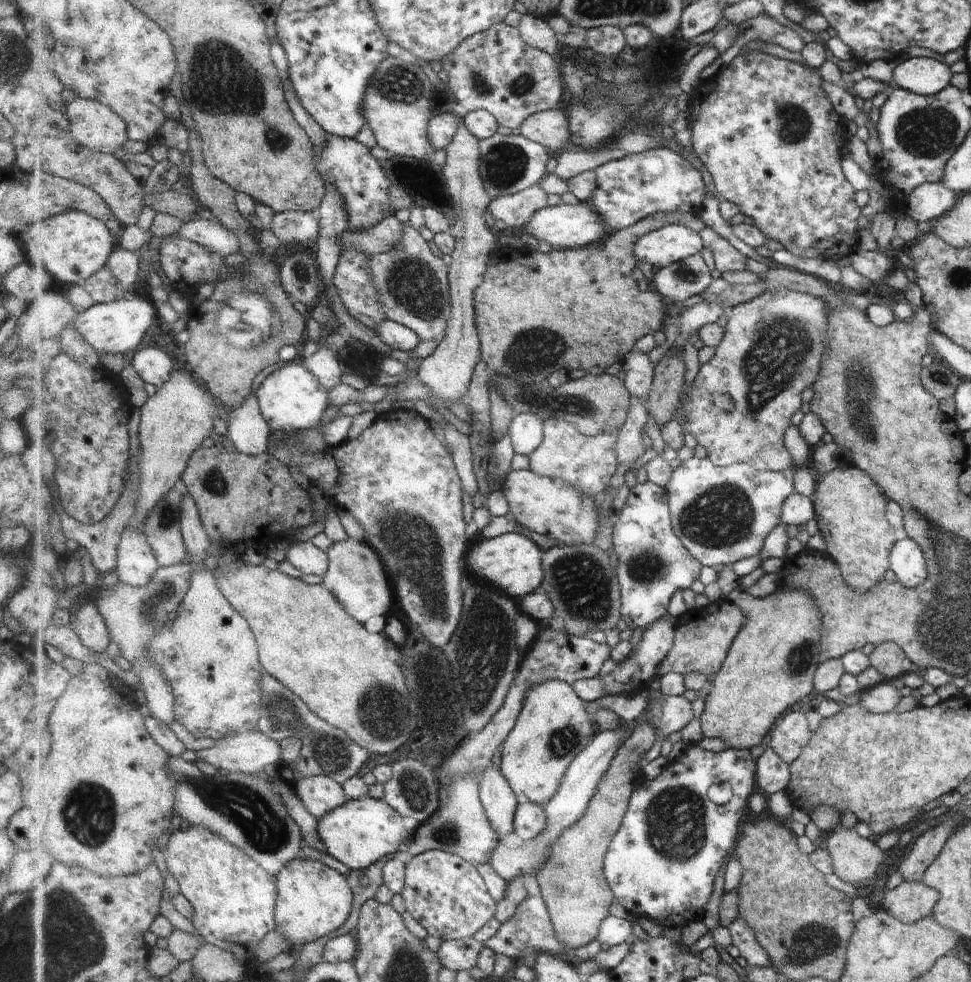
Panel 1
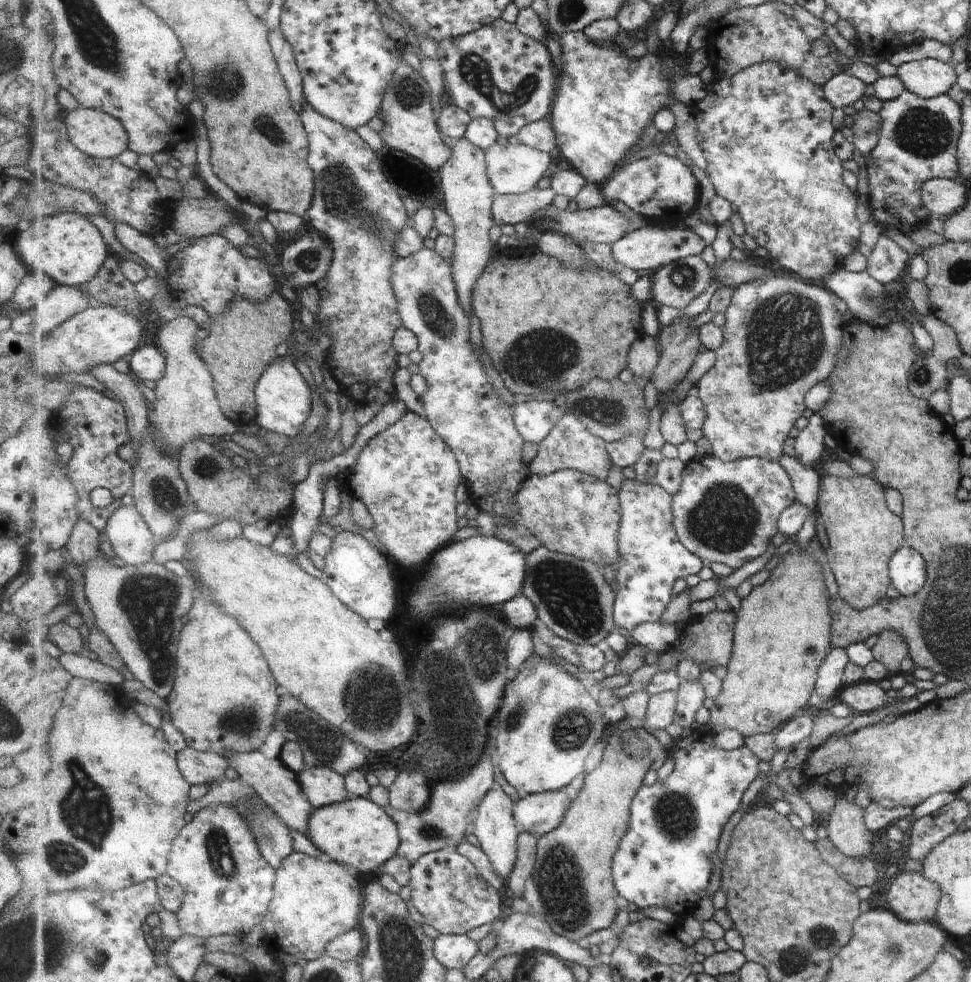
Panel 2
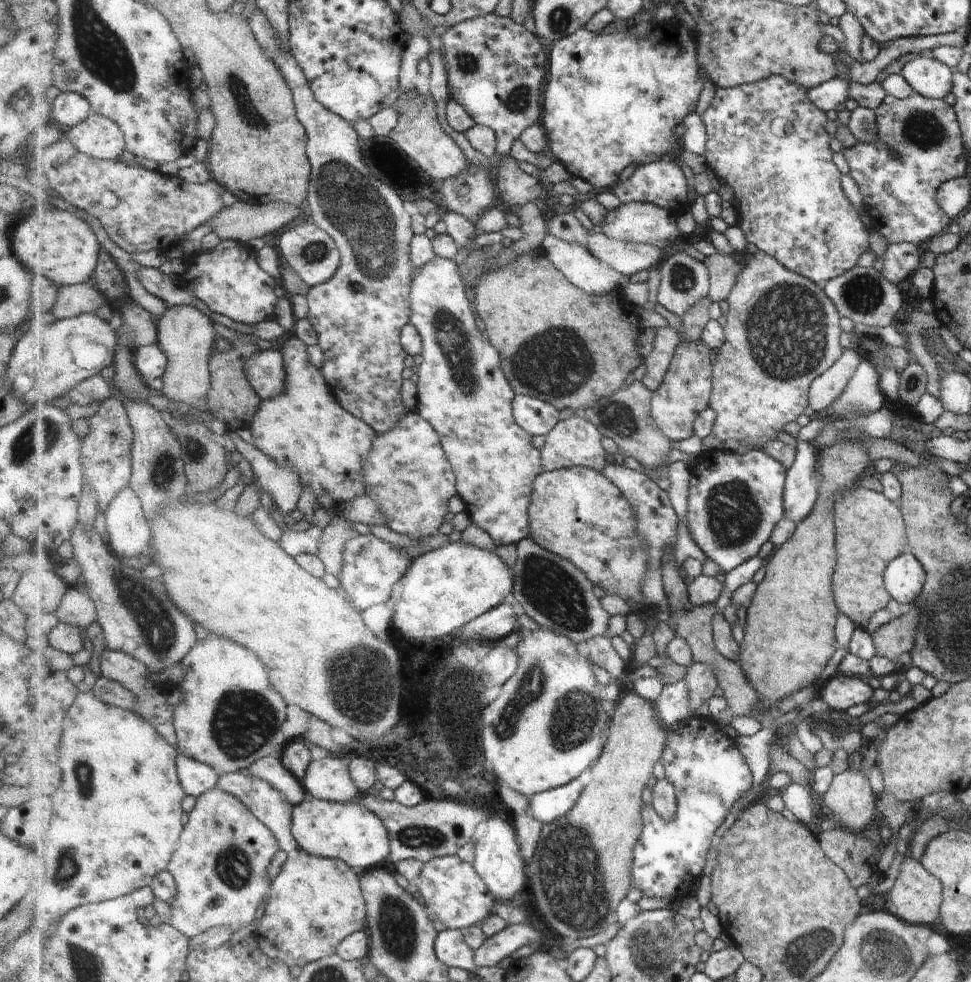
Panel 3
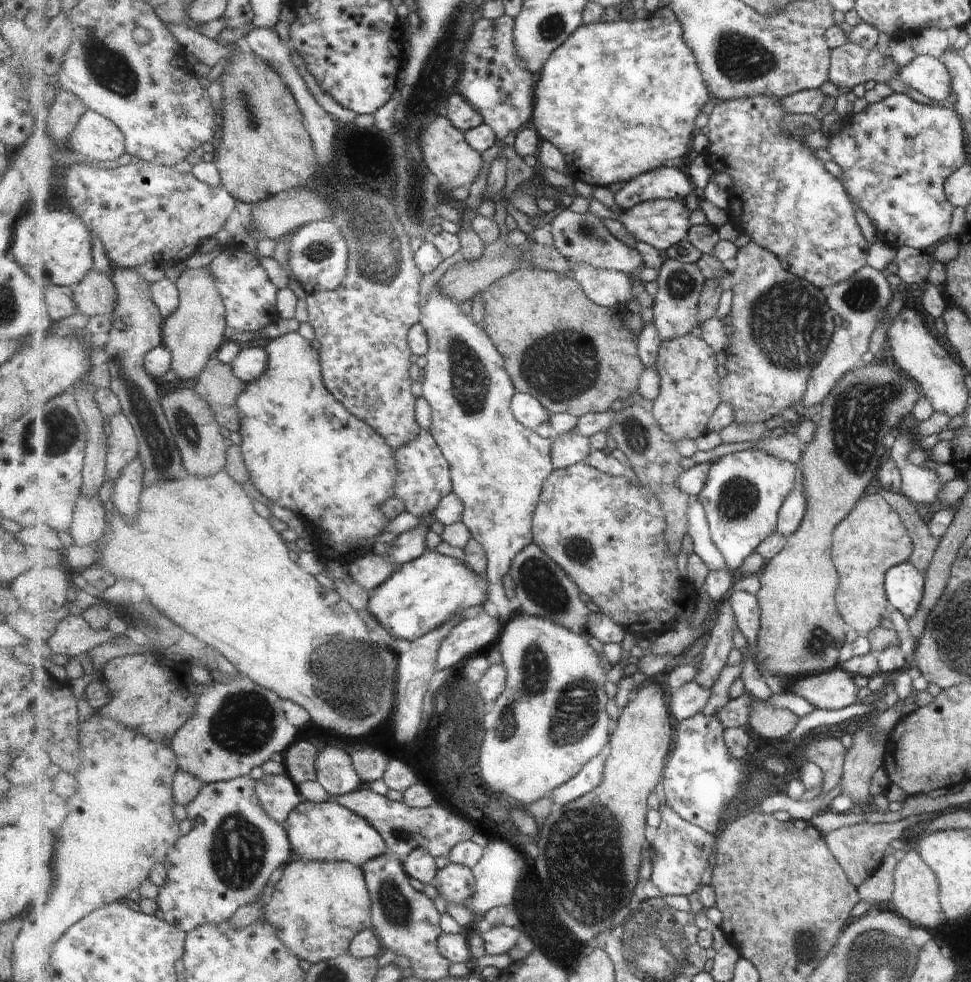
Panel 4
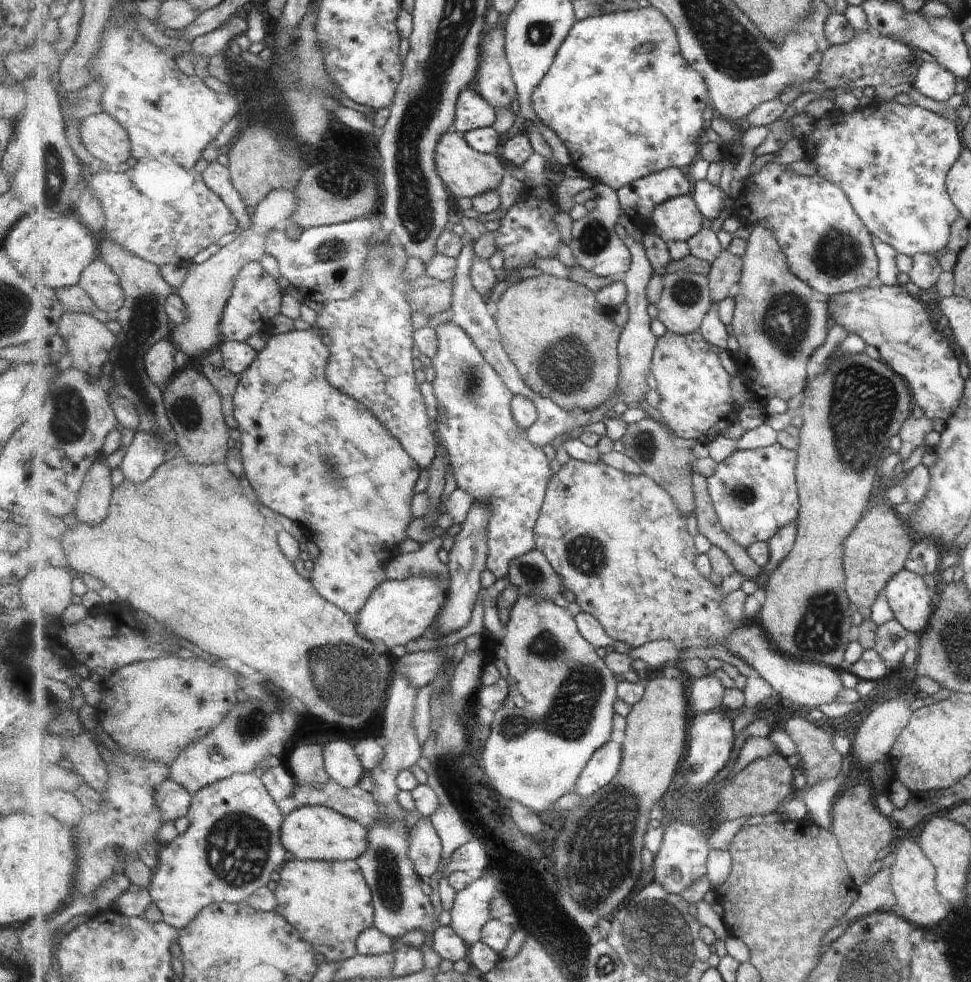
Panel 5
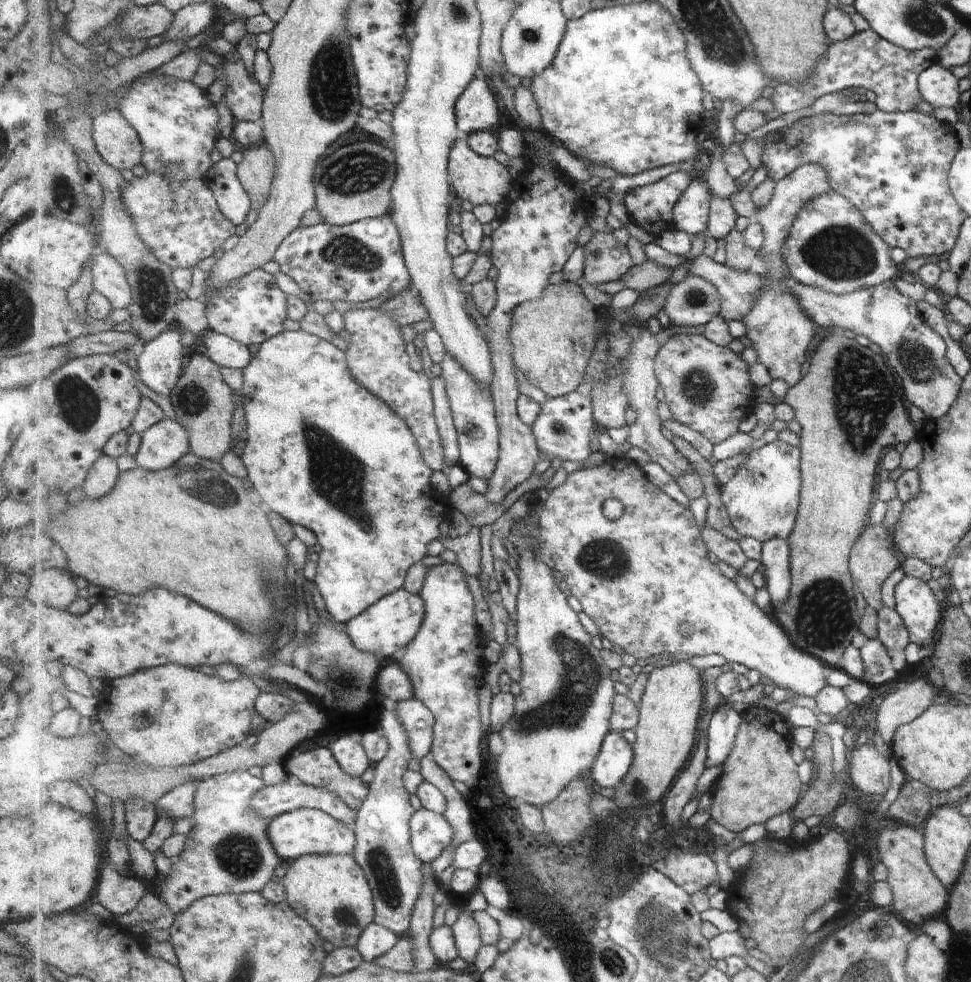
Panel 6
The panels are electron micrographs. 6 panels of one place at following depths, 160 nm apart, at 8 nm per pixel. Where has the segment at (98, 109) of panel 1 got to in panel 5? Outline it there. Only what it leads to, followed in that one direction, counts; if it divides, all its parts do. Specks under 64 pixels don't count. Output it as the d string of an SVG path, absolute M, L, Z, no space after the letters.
M104 110L83 121L82 139L88 151L109 166L123 164L132 156L128 130Z

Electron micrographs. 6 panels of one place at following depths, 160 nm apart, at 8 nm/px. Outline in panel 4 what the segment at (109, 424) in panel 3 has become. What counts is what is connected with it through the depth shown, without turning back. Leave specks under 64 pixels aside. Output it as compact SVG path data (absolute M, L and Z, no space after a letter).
M125 413L115 415L110 420L112 434L108 441L107 479L115 483L116 478L130 462L139 456L140 444L136 428Z

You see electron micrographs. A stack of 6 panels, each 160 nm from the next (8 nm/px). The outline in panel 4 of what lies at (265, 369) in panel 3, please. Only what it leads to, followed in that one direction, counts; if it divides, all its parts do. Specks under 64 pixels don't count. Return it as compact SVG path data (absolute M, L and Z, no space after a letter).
M249 346L241 349L231 362L235 376L250 383L259 379L268 366L269 353L266 347Z

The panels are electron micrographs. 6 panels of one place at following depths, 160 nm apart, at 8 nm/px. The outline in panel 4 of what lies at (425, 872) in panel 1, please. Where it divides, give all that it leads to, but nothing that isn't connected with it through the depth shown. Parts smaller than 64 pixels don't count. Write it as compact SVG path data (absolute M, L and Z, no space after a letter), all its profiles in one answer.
M450 863L449 866L441 869L434 878L432 885L435 886L439 896L441 896L447 904L453 902L466 907L466 902L474 895L476 891L476 878L472 869L463 865Z

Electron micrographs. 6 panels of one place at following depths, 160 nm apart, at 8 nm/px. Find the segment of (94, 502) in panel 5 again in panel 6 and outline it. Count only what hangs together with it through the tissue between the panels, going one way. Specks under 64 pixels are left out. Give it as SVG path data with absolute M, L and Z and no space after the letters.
M103 455L90 471L81 495L91 498L91 500L105 498L105 496L109 496L115 490L119 476L117 460L110 458L108 455Z

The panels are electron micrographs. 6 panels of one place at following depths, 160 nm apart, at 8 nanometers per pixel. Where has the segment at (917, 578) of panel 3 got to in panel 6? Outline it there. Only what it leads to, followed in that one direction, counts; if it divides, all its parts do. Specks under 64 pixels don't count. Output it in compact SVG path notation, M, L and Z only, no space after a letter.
M903 576L893 590L894 612L901 618L908 634L908 643L918 644L921 648L933 644L940 623L940 607L925 582L911 576Z

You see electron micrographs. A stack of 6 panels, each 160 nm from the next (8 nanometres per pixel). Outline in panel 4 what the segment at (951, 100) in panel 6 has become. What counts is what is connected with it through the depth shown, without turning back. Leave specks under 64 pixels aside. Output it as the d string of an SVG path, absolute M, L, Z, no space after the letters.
M914 55L909 64L898 70L897 78L937 102L945 102L952 90L946 68L929 55Z

